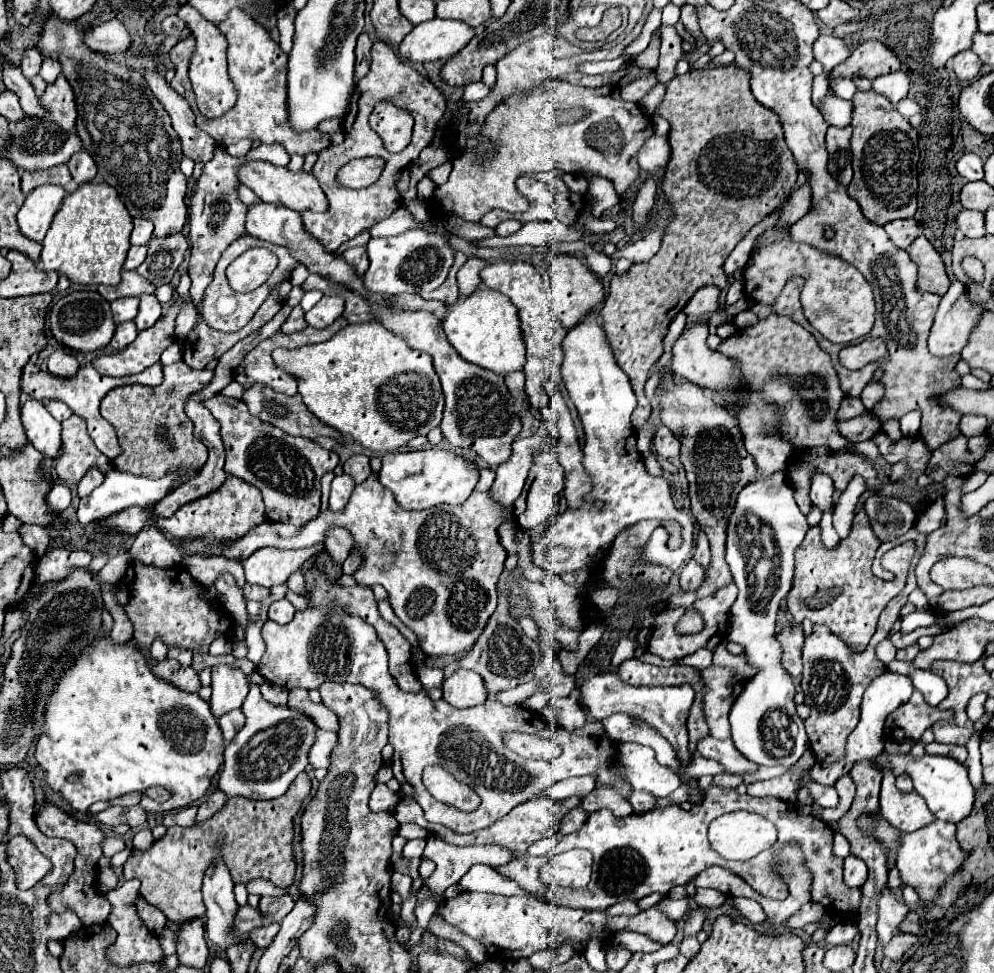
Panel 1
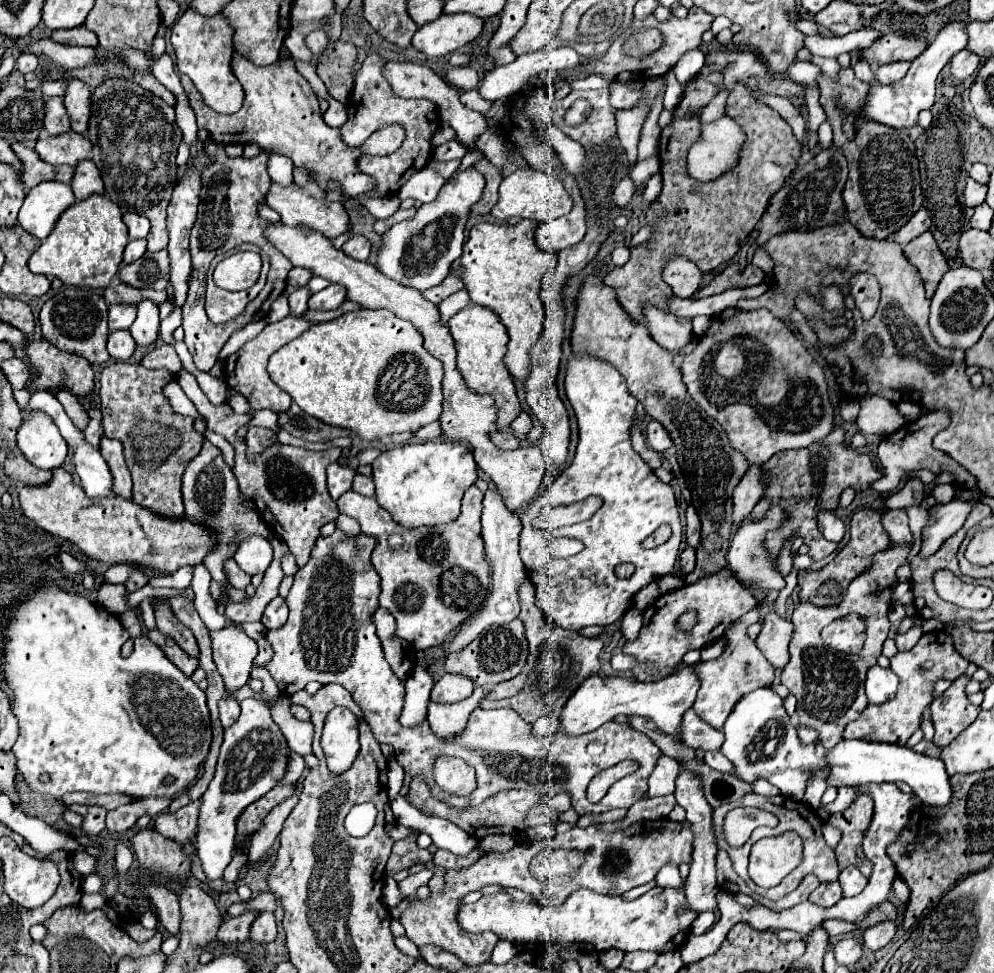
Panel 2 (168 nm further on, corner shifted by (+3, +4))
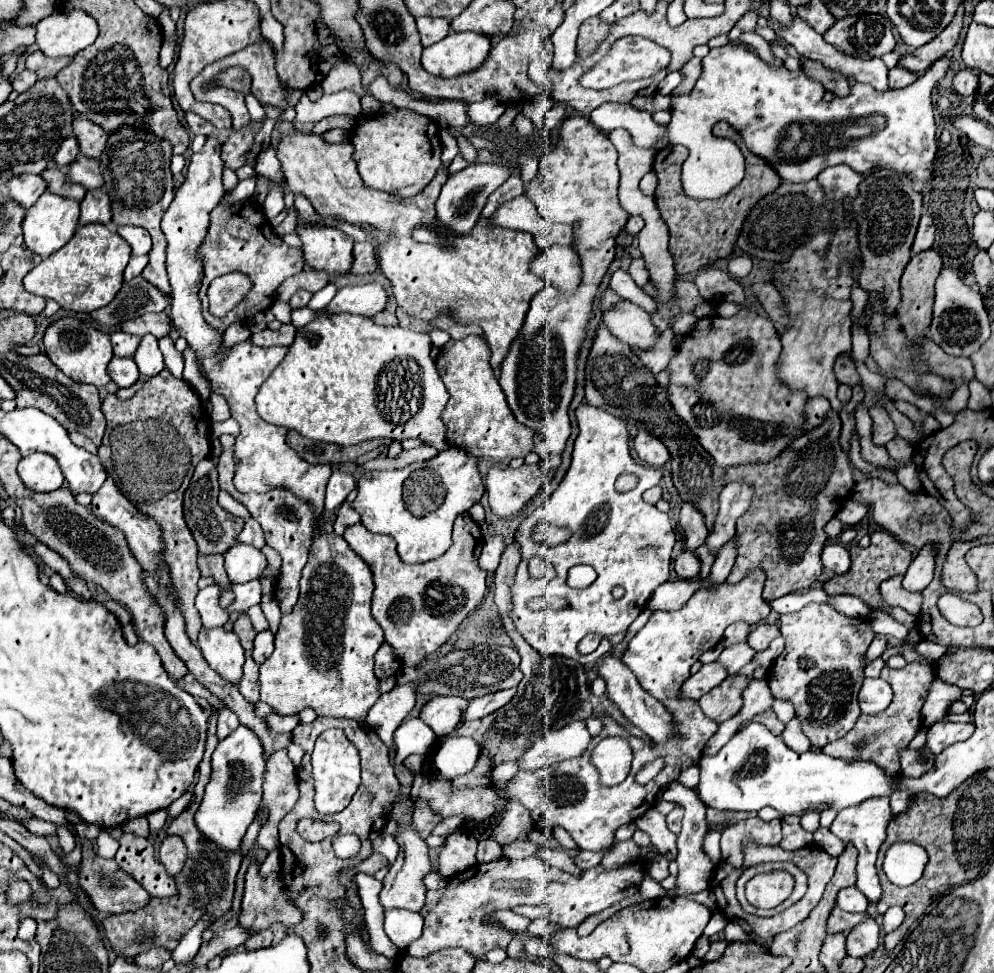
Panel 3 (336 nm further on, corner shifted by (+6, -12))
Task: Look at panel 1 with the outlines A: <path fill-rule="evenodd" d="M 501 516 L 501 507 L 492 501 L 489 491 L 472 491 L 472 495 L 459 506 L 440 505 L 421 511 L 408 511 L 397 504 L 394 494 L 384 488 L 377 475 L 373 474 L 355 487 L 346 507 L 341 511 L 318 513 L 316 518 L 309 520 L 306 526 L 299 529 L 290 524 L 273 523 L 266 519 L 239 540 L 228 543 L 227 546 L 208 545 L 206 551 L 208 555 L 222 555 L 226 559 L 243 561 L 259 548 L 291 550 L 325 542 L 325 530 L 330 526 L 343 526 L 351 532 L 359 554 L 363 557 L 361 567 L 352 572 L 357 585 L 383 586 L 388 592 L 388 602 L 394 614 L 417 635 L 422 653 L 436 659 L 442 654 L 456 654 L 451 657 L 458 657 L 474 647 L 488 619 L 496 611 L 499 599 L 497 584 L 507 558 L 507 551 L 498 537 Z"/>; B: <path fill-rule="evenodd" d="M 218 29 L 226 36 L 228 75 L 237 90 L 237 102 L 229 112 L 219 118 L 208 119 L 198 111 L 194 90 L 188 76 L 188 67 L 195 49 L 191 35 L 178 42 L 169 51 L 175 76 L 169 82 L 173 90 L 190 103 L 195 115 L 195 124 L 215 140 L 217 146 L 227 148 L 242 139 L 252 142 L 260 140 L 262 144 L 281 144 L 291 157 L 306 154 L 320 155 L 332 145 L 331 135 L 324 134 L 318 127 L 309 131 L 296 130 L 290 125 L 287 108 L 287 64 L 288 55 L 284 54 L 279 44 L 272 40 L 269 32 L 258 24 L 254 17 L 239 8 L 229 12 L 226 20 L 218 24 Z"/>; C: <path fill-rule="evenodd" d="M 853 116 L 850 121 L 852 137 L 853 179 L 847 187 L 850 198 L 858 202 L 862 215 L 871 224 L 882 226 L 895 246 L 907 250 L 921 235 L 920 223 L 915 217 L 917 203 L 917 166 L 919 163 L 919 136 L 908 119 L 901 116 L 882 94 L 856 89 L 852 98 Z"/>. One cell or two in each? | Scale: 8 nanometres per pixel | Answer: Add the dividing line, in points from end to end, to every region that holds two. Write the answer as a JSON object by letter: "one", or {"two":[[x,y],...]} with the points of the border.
{"A":"one","B":"one","C":{"two":[[914,217],[893,219],[883,227]]}}

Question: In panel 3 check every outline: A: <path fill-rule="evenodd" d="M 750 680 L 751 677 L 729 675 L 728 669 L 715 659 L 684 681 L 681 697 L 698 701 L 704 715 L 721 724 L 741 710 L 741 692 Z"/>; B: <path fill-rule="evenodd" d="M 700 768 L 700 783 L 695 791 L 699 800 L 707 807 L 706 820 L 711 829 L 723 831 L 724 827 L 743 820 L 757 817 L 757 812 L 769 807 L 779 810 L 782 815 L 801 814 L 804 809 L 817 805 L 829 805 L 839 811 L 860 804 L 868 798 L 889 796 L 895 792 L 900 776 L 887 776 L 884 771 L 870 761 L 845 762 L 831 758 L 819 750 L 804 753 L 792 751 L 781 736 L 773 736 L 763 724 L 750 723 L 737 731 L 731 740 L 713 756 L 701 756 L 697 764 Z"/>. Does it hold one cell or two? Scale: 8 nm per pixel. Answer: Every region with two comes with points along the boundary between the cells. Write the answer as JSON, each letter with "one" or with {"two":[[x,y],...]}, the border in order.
{"A":{"two":[[729,677],[706,691],[698,700]]},"B":{"two":[[707,808],[732,810],[756,812]]}}

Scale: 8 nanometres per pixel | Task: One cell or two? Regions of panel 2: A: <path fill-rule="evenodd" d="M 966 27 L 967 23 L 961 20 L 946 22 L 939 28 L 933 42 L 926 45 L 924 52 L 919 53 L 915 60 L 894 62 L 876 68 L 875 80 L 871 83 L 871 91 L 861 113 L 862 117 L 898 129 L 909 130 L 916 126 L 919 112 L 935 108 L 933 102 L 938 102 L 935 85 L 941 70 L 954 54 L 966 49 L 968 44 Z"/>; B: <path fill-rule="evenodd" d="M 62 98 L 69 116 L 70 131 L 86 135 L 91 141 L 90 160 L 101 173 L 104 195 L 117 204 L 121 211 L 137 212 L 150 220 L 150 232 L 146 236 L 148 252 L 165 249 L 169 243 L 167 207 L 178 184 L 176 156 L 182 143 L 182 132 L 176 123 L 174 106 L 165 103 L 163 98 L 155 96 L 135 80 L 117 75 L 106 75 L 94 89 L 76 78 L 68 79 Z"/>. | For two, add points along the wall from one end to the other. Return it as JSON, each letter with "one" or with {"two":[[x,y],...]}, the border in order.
{"A":{"two":[[910,62],[908,69],[900,79],[886,85],[876,80],[874,81]]},"B":{"two":[[92,89],[89,97],[90,114],[87,121],[86,134]]}}

